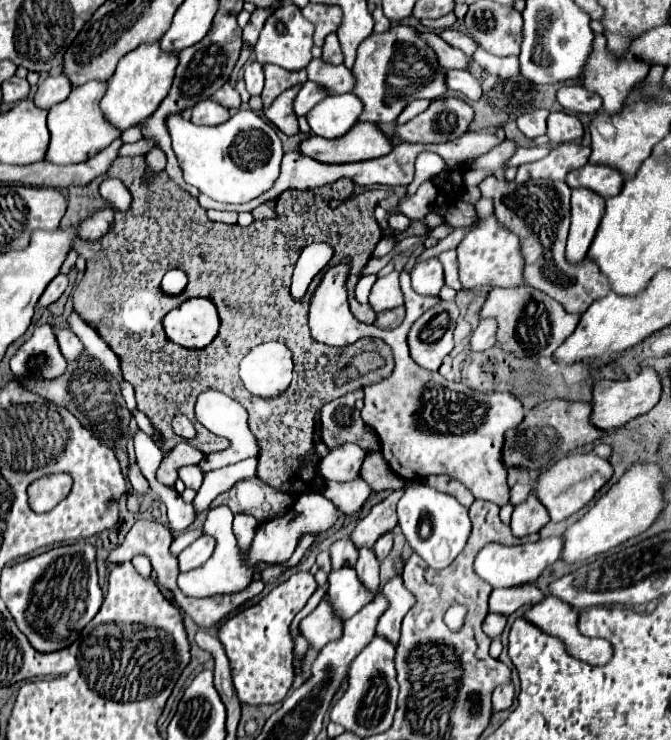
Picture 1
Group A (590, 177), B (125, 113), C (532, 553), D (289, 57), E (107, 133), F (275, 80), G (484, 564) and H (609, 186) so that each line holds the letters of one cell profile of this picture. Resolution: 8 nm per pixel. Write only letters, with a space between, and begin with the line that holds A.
A H
B
C G
D
E
F

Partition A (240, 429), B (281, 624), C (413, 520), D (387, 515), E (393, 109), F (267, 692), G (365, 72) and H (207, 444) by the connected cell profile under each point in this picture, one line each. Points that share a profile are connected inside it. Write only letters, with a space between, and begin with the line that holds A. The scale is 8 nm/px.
A
B F
C
D
E G
H

